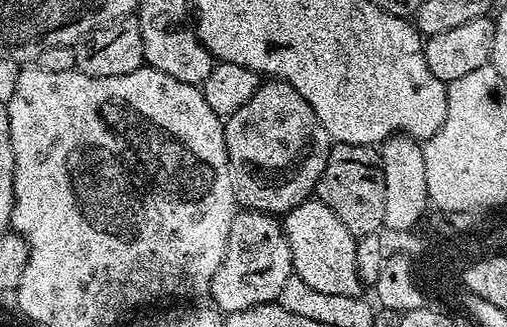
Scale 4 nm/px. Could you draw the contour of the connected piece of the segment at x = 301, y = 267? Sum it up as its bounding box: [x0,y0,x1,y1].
[283,199,363,296]

